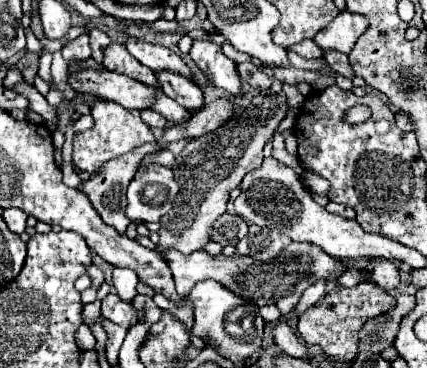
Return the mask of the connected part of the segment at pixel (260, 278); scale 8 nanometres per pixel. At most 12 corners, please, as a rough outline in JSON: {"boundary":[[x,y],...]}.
{"boundary":[[291,242],[269,264],[205,250],[161,256],[179,296],[215,280],[257,306],[303,292],[343,266]]}

